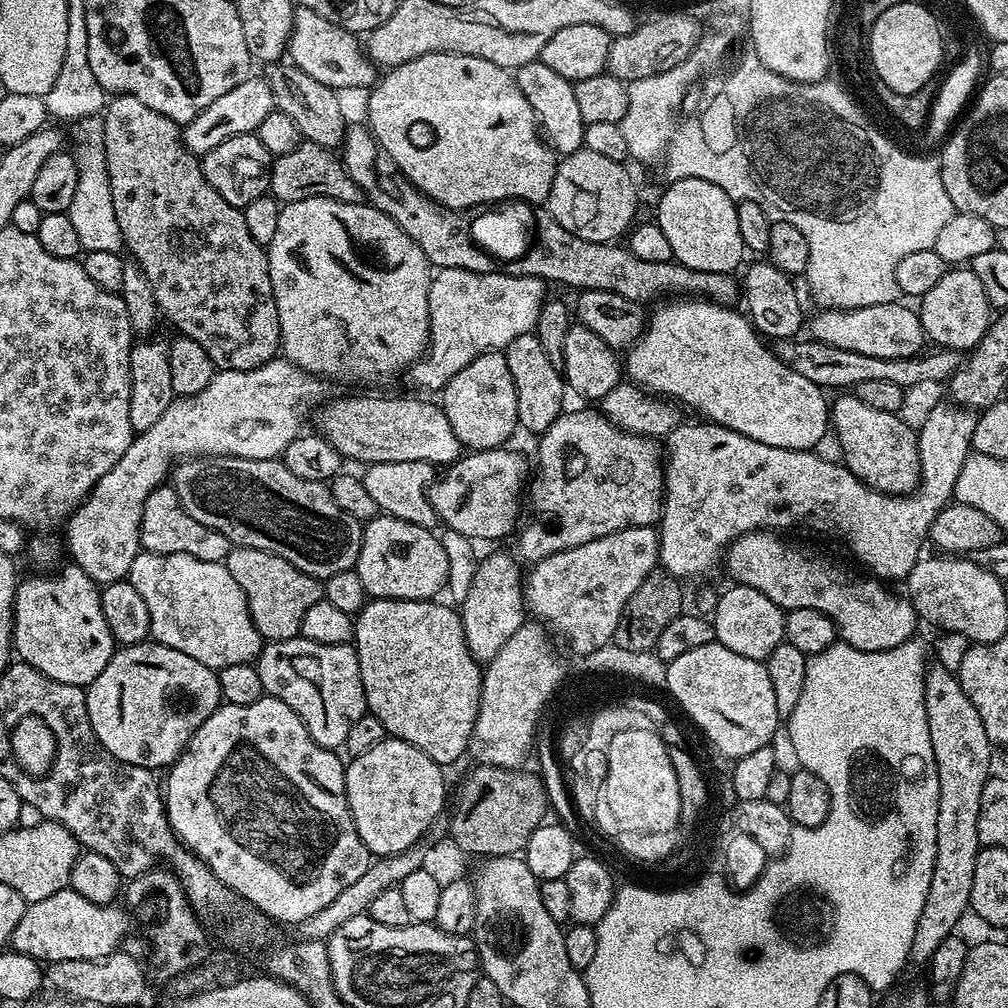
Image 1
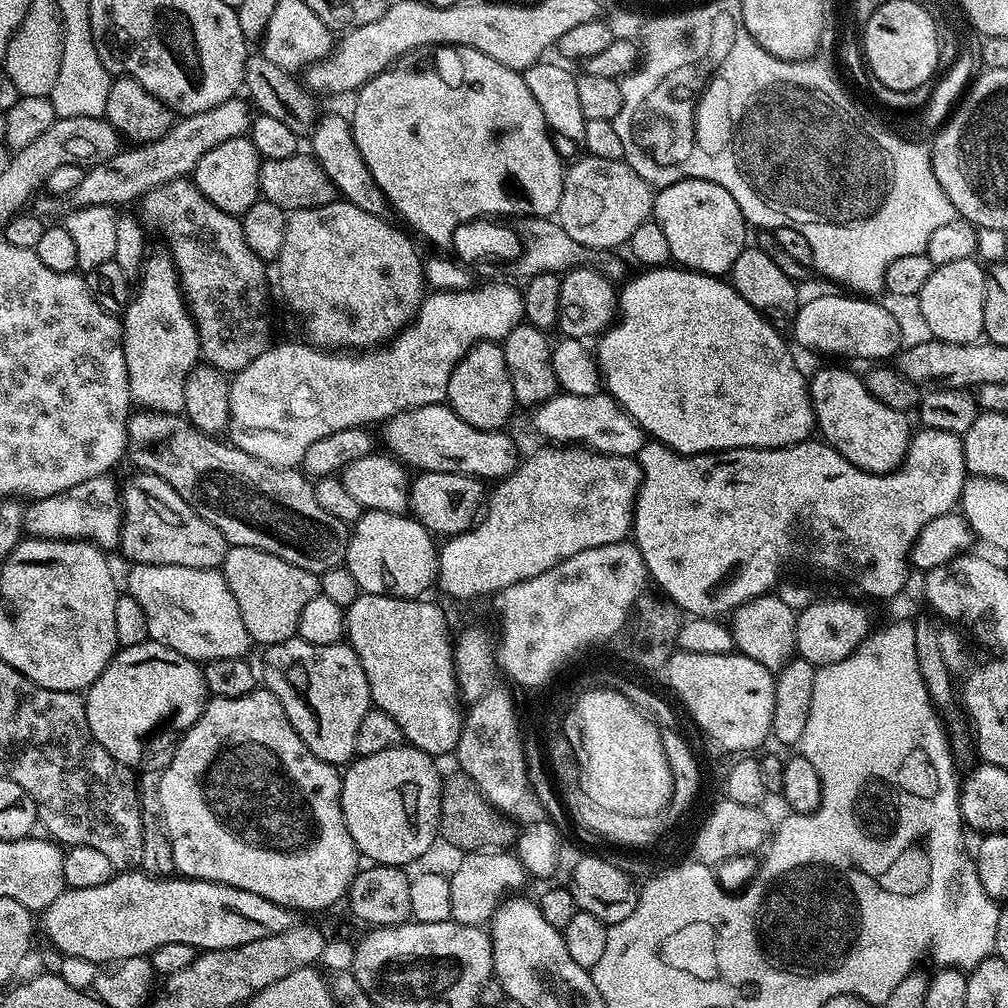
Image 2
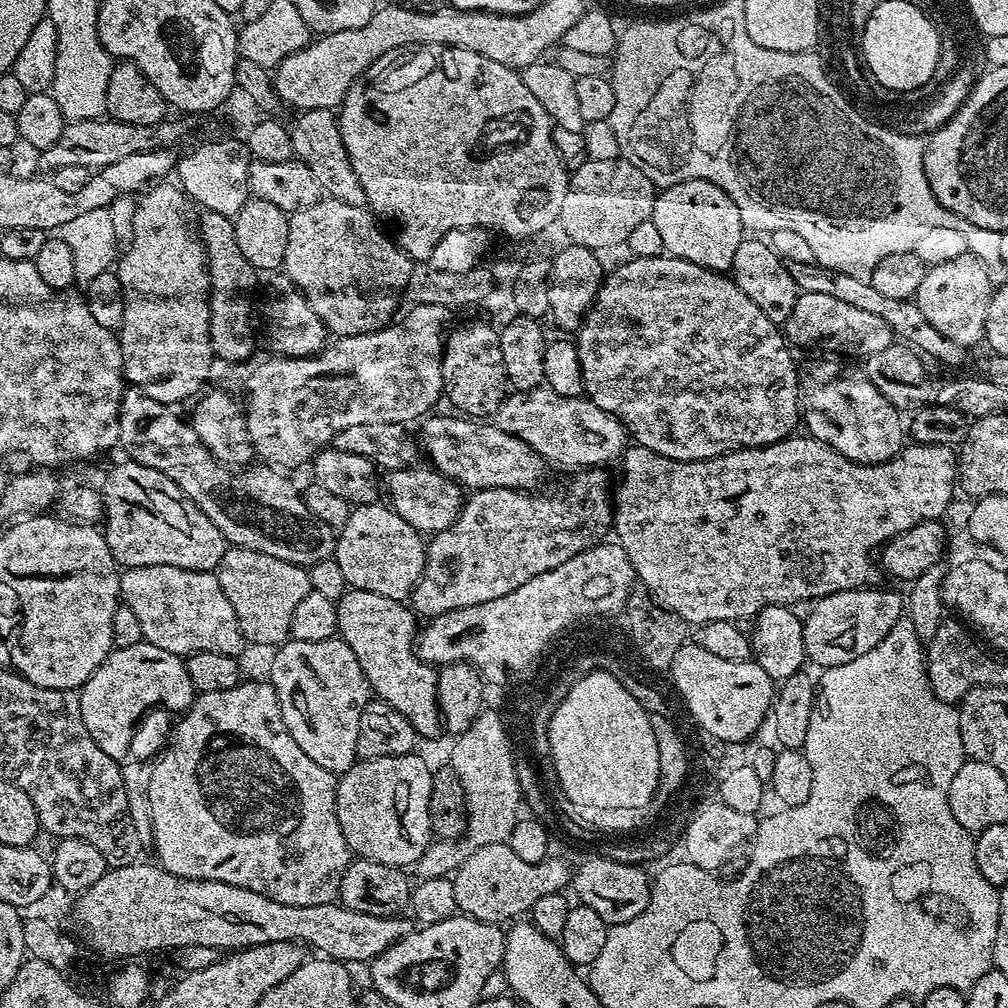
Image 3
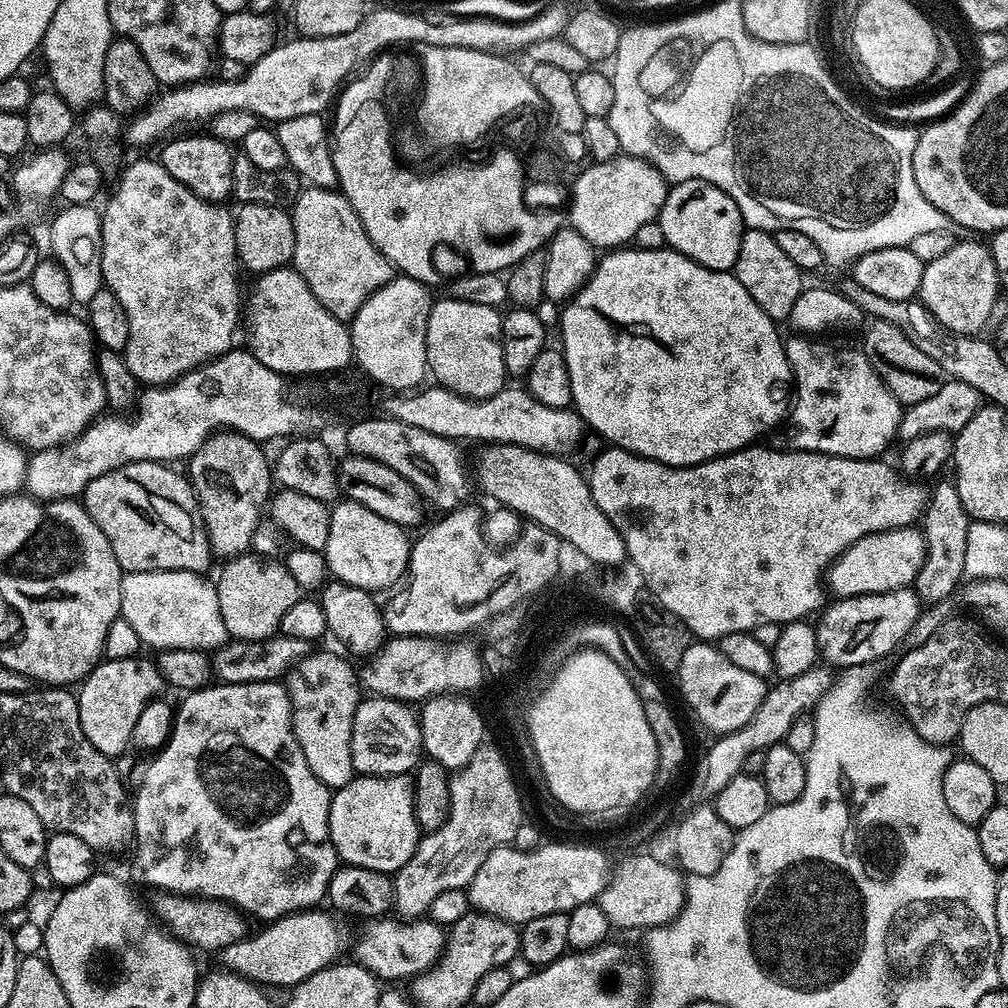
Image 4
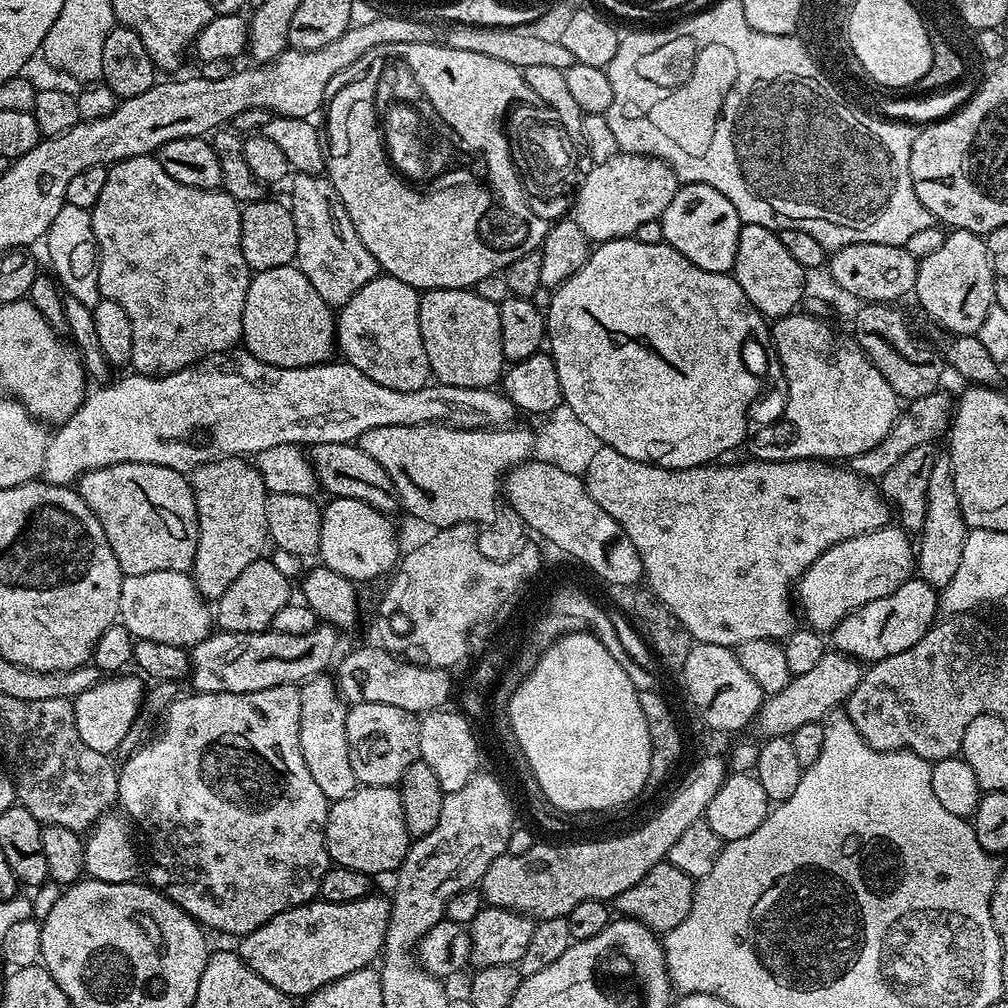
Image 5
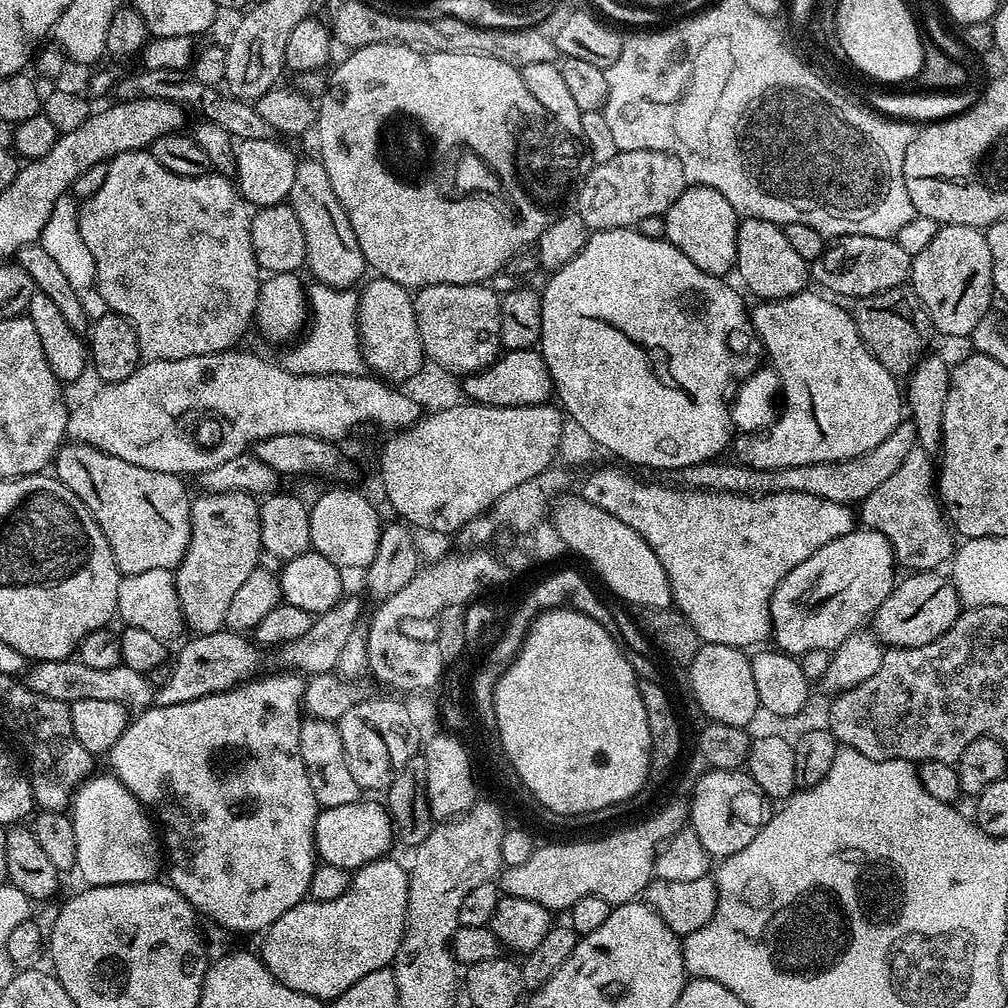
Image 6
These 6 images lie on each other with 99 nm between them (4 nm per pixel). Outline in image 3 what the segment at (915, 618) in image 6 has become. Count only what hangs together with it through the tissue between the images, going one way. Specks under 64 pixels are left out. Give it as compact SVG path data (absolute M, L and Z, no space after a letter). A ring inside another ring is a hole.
M869 586L867 588L851 588L835 592L829 596L822 596L811 605L808 616L804 621L804 655L809 661L817 664L817 669L833 668L842 666L842 662L854 662L861 654L874 650L890 630L894 630L902 620L906 612L906 600L903 595L896 592L887 592L884 586Z

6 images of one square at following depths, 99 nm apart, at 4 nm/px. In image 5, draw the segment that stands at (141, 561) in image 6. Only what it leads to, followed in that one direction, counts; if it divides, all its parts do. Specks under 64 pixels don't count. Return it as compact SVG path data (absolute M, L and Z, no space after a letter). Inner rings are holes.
M115 464L81 476L78 491L98 518L124 576L191 569L198 550L198 514L185 473L157 464Z

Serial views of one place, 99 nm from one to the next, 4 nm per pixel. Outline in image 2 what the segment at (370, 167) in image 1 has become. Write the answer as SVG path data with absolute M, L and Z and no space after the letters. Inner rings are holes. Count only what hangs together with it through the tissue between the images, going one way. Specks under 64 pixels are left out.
M336 112L330 113L329 116L321 115L310 133L311 140L311 155L315 156L322 166L322 170L326 170L330 182L334 182L337 193L347 203L382 218L386 218L391 213L391 205L384 199L378 182L374 182L374 174L370 174L370 170L354 142L352 126L347 115L339 116Z

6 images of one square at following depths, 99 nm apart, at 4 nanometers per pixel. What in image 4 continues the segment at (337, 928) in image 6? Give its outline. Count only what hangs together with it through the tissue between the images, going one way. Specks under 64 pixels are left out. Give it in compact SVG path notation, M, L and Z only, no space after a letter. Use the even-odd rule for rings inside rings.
M321 910L294 912L273 920L261 932L253 931L243 940L219 949L219 967L243 976L260 986L277 984L285 990L302 983L310 974L327 968L340 952L340 932L336 924Z

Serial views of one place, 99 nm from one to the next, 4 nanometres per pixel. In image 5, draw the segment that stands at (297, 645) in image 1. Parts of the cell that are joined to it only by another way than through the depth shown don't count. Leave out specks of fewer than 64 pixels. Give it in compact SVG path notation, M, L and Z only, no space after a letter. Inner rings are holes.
M317 674L310 677L309 680L305 680L303 684L299 685L299 689L300 701L302 702L302 714L300 715L302 758L306 758L306 766L314 778L314 783L322 790L322 794L326 794L329 801L341 800L348 797L358 787L354 778L354 769L350 766L350 754L346 742L346 718L348 717L349 705L340 695L337 681L328 674Z

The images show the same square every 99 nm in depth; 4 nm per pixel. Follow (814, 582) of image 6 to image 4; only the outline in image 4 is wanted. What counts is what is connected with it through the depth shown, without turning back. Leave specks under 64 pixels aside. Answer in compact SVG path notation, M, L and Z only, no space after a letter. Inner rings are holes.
M919 527L891 528L858 538L841 556L832 561L826 584L833 597L867 596L869 592L889 592L915 585L918 570L926 562L926 542Z

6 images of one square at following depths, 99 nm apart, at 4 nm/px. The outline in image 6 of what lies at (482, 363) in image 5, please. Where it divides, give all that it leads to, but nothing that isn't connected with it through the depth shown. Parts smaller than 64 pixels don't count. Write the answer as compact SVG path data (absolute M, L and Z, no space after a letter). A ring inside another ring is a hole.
M435 284L421 288L413 299L413 314L425 357L457 377L481 372L501 355L500 296L484 284Z

